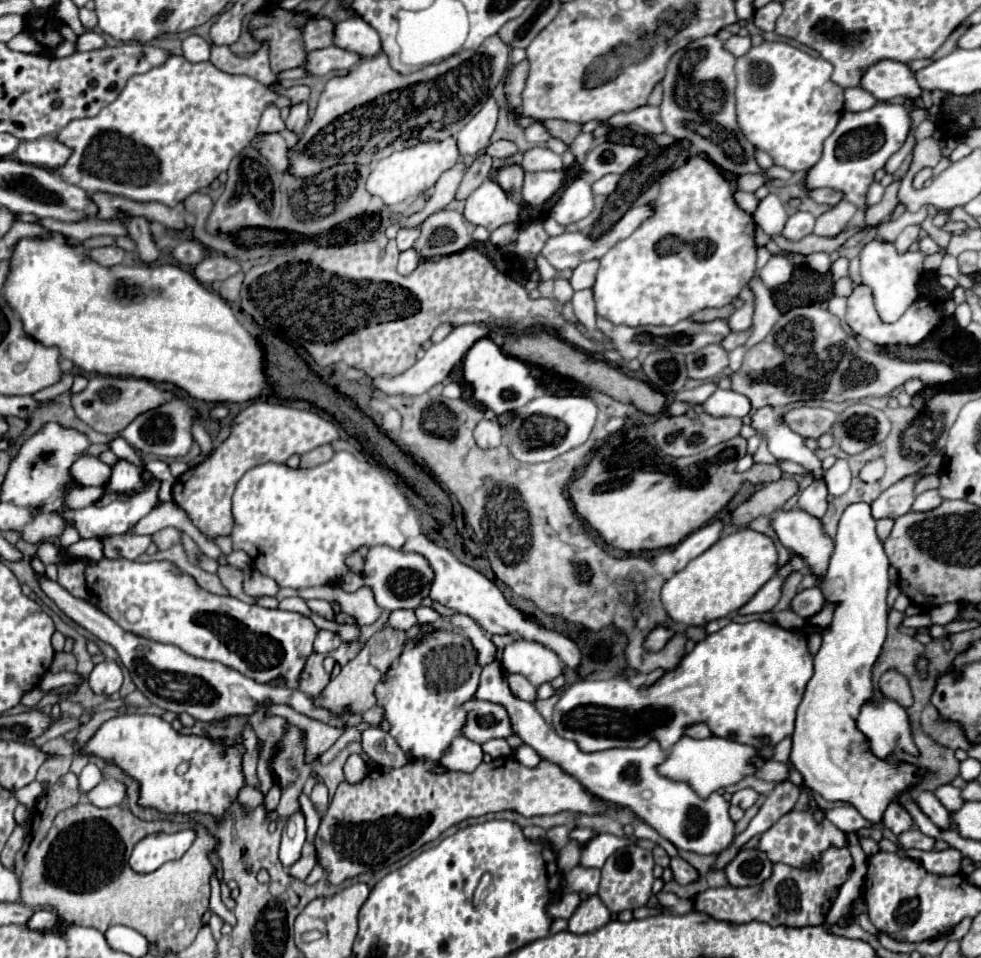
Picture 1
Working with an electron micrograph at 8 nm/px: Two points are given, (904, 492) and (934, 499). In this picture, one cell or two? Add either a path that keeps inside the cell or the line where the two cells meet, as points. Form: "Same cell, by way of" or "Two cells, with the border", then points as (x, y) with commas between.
Two cells, with the border (912, 511), (912, 506), (916, 501), (917, 495)

